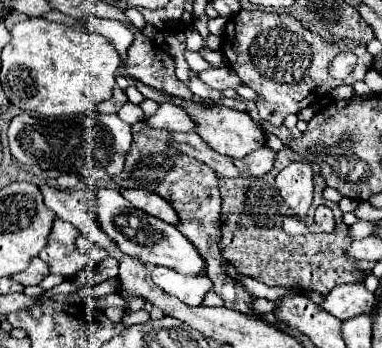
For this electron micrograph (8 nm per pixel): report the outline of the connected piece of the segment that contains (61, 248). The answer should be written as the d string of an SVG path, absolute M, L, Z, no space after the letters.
M62 220L54 222L48 244L40 254L40 258L50 266L50 274L72 278L90 264L90 260L76 250L76 236L78 230L72 224Z

